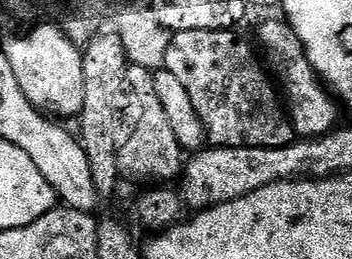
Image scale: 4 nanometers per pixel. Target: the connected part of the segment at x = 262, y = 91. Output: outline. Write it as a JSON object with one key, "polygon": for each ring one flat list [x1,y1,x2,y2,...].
{"polygon":[[229,29,174,33,164,68,172,71,184,91,188,91,211,146,227,149,291,145,296,134,283,98,271,74,264,68,255,46,250,46,236,34]]}

